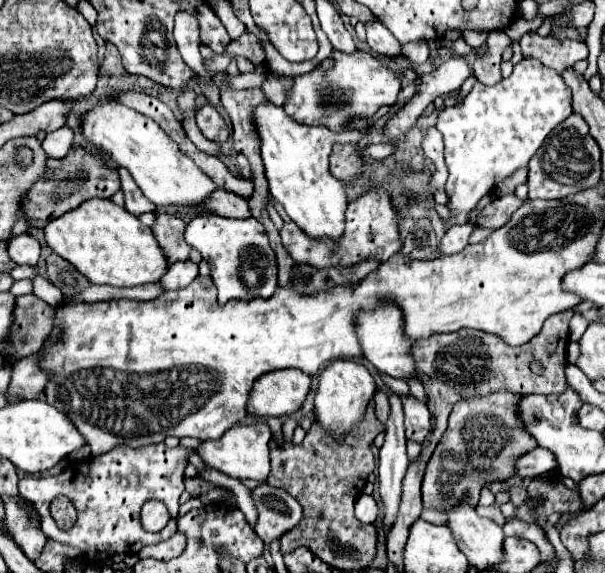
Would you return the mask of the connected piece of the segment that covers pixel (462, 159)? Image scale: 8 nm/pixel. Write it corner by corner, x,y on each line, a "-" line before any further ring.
523,58
515,64
513,74
499,84
485,86
477,82
459,104
445,108
435,128
443,134
445,164
449,170
445,192
453,216
447,226
465,222
467,214
485,194
515,174
515,170
525,168
547,134
569,114
573,114
571,92
563,76
535,58

